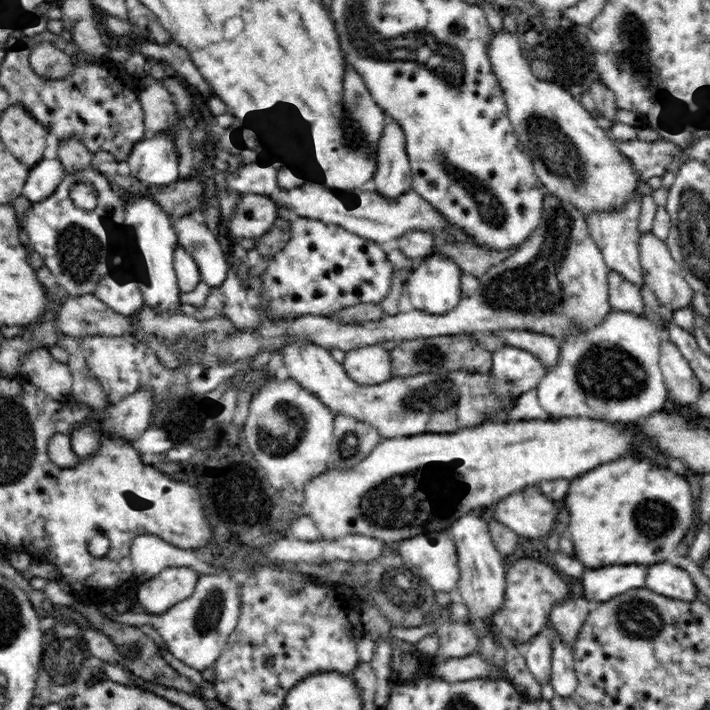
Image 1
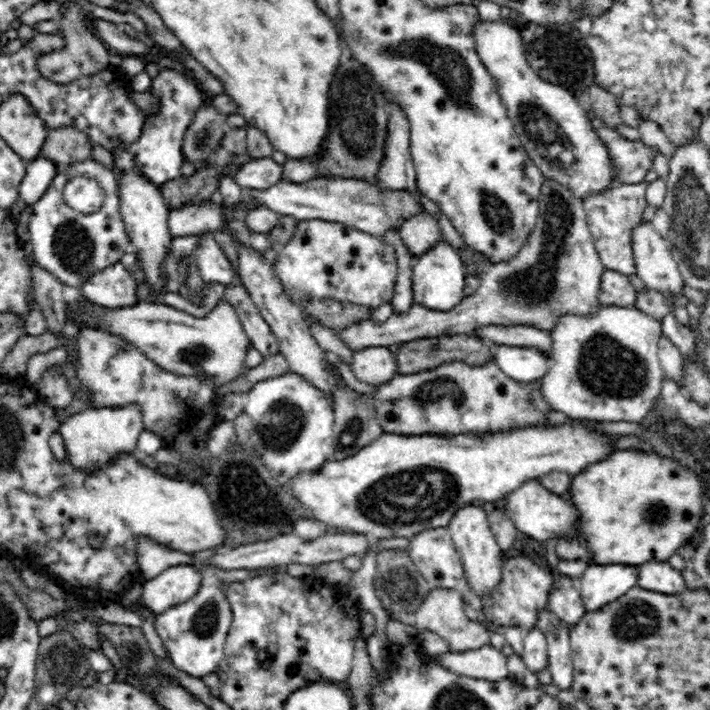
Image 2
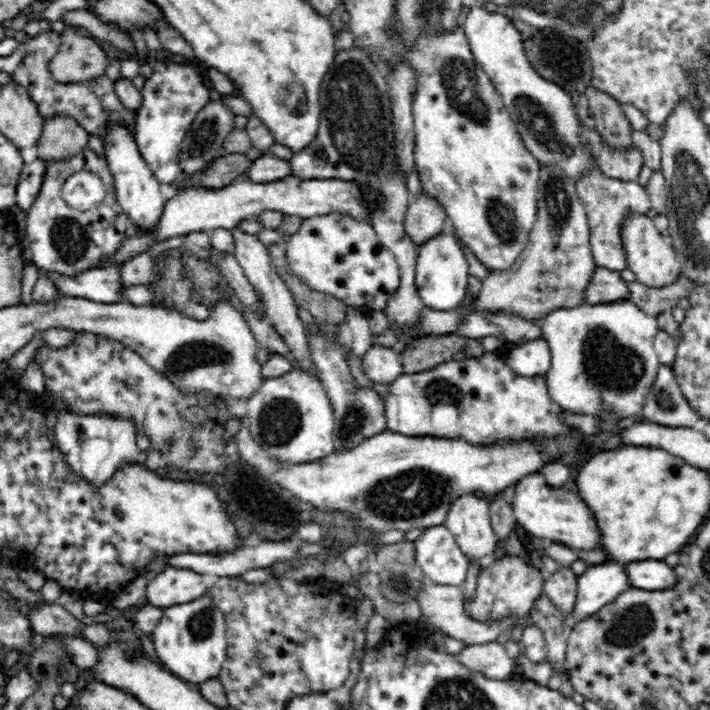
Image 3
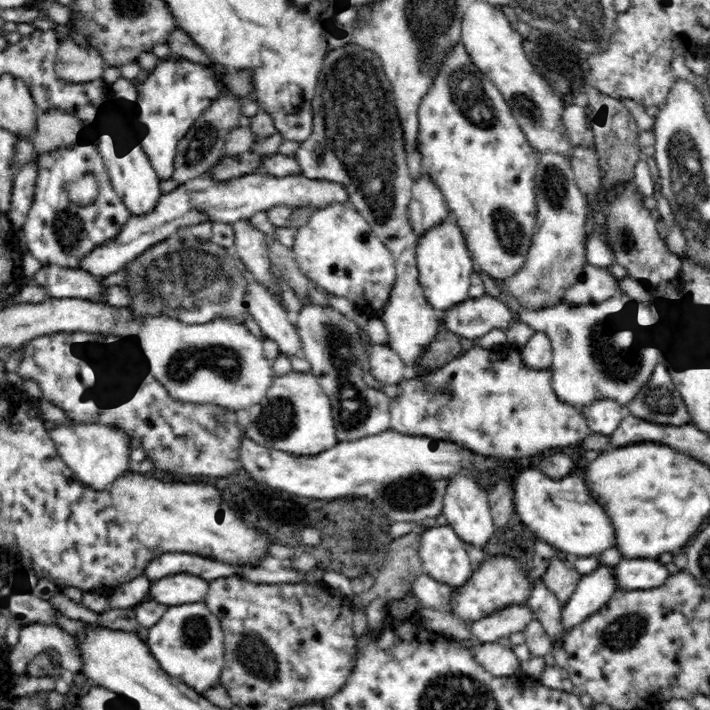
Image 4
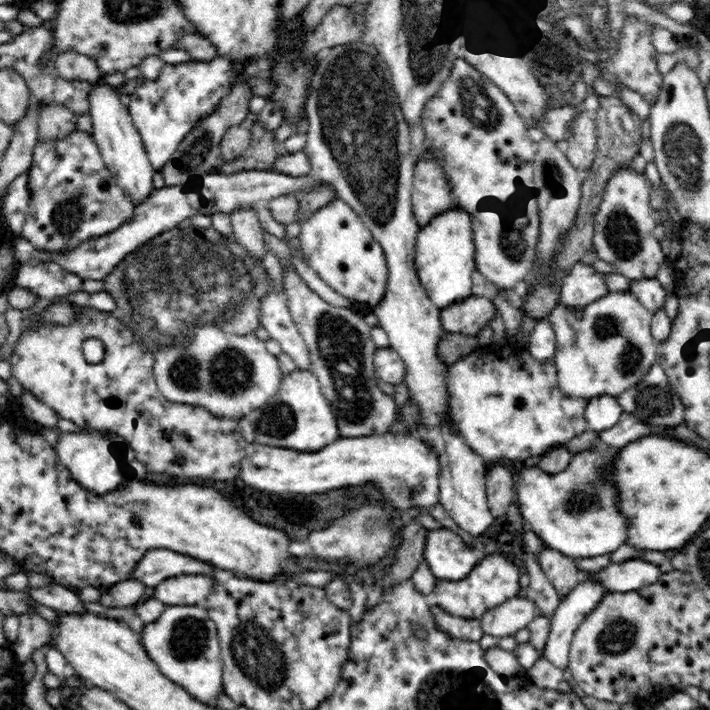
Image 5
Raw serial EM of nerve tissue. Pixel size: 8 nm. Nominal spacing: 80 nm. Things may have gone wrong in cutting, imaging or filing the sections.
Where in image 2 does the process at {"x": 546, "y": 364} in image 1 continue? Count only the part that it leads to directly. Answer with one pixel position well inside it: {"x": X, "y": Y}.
{"x": 515, "y": 336}

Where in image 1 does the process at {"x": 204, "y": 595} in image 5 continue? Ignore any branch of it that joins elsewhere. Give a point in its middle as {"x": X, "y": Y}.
{"x": 158, "y": 595}

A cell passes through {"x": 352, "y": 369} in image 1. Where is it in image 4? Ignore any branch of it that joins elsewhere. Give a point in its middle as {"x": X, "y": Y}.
{"x": 384, "y": 363}

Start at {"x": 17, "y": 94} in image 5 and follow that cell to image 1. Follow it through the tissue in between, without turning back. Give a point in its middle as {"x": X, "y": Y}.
{"x": 22, "y": 134}

